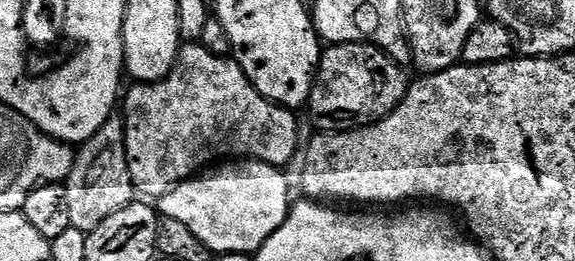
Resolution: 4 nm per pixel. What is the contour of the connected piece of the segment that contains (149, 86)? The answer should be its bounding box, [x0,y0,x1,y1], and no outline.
[124,42,300,198]

